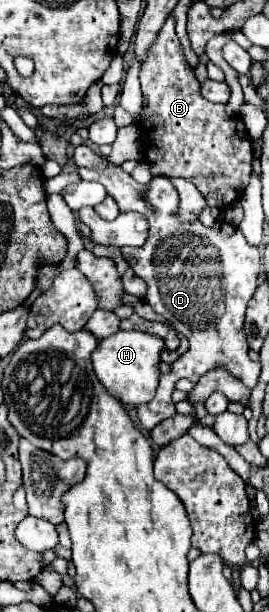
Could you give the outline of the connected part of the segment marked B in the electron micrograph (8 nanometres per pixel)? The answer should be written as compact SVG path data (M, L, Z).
M172 16L162 26L148 60L142 64L140 84L142 94L148 98L148 108L142 110L140 136L152 176L182 176L192 180L212 208L234 204L248 186L252 144L240 118L228 118L224 104L202 98L198 80L174 32Z

